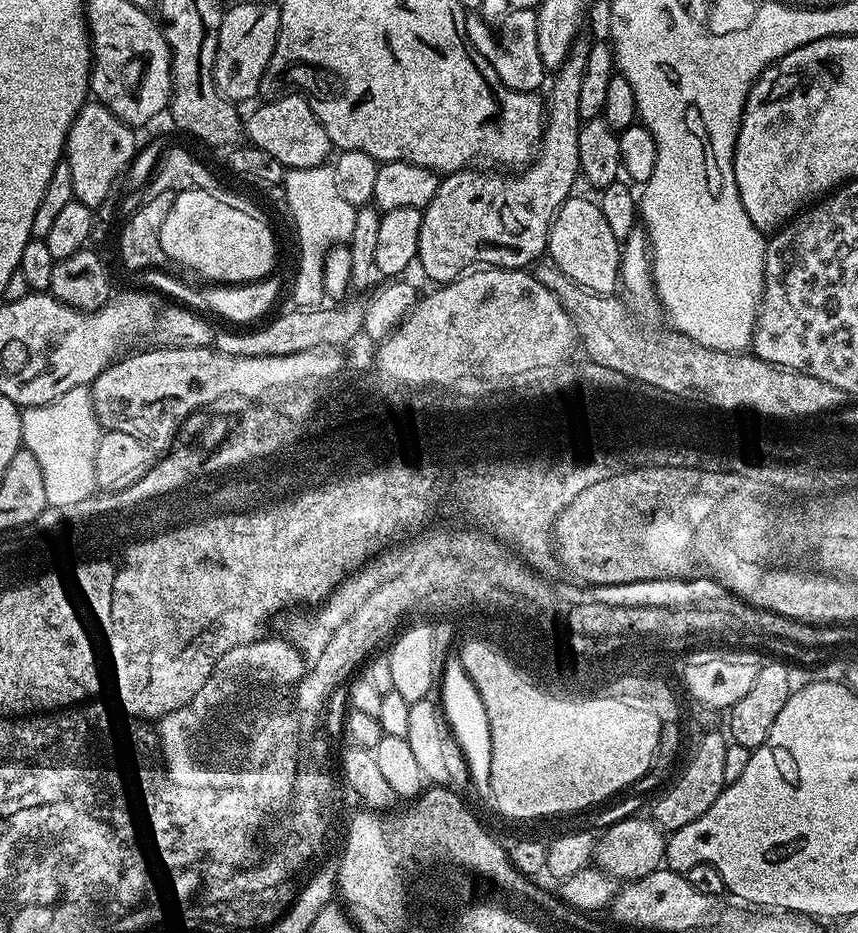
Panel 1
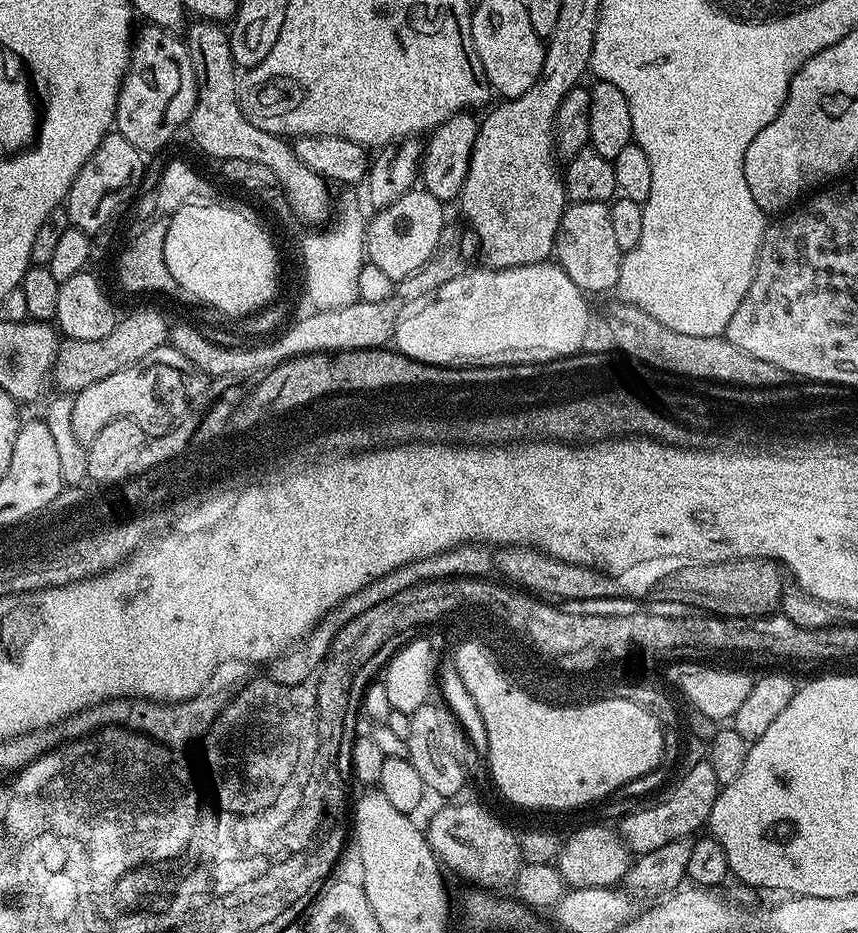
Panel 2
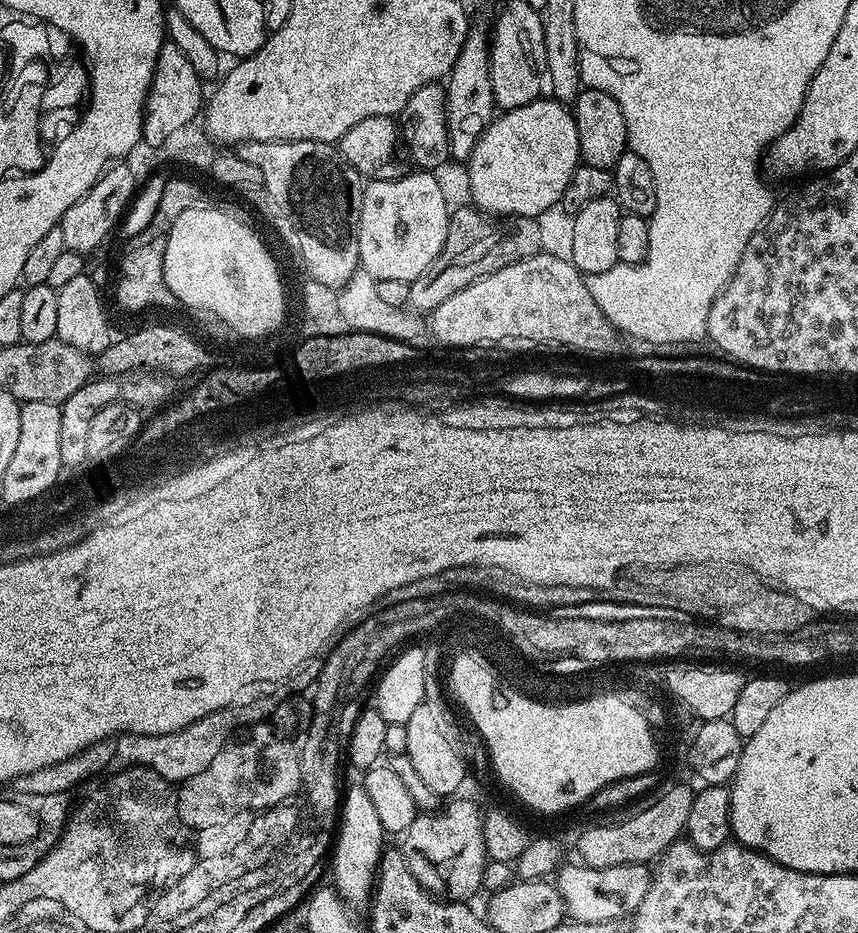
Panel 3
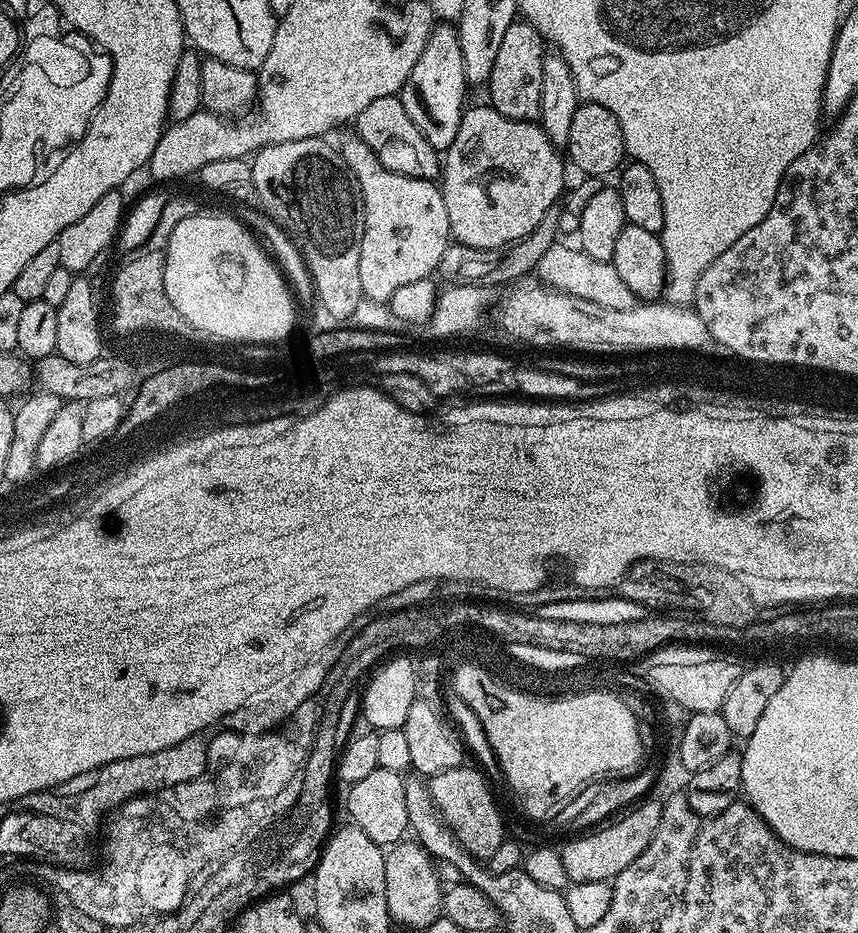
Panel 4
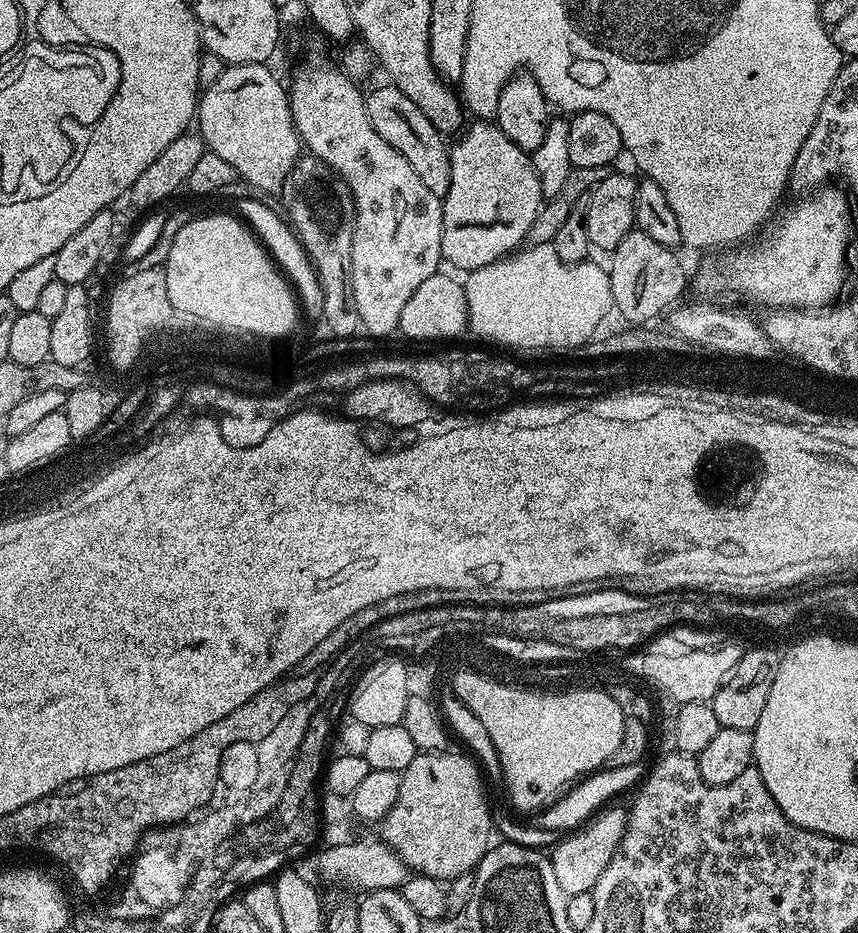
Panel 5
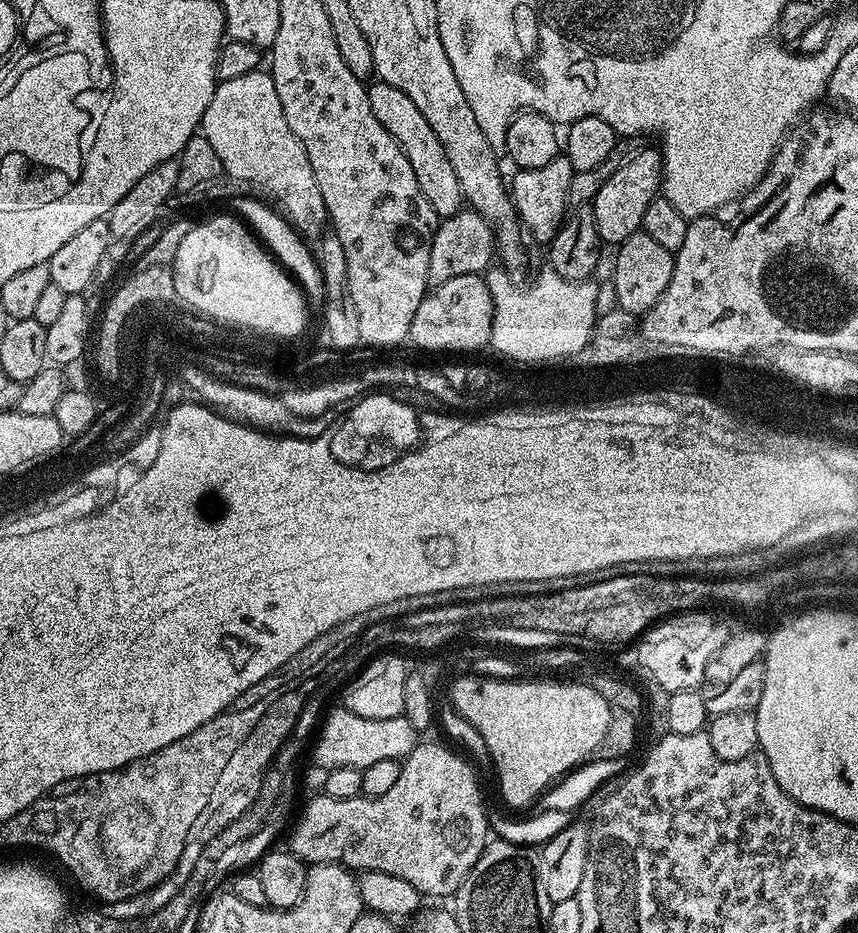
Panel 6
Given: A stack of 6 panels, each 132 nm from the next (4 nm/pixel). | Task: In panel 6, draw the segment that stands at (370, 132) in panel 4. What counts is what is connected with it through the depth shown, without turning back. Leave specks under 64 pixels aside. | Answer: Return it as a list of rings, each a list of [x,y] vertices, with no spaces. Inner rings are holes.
[[[372,82],[367,85],[370,98],[370,110],[374,110],[374,118],[382,122],[384,129],[398,142],[402,154],[406,154],[406,162],[414,169],[414,178],[418,178],[418,186],[422,194],[426,194],[426,202],[436,211],[437,217],[452,216],[461,211],[462,197],[458,178],[454,178],[454,166],[450,166],[450,158],[442,150],[442,142],[430,130],[430,122],[422,118],[422,110],[398,90],[398,86],[390,86],[383,82]]]

